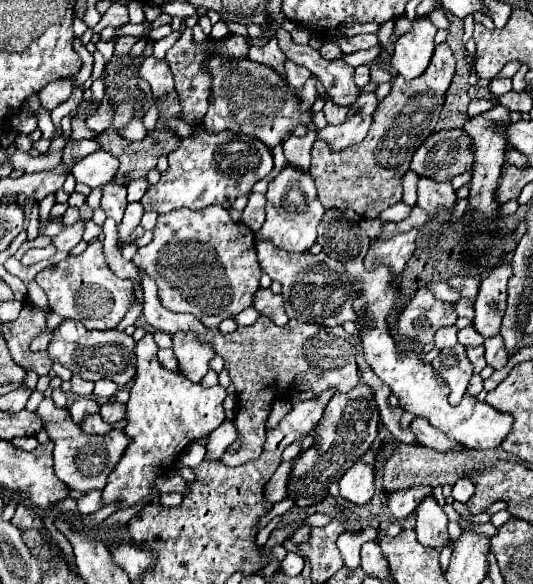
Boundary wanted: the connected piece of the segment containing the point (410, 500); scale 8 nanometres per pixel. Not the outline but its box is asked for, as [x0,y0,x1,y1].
[387,488,429,518]

